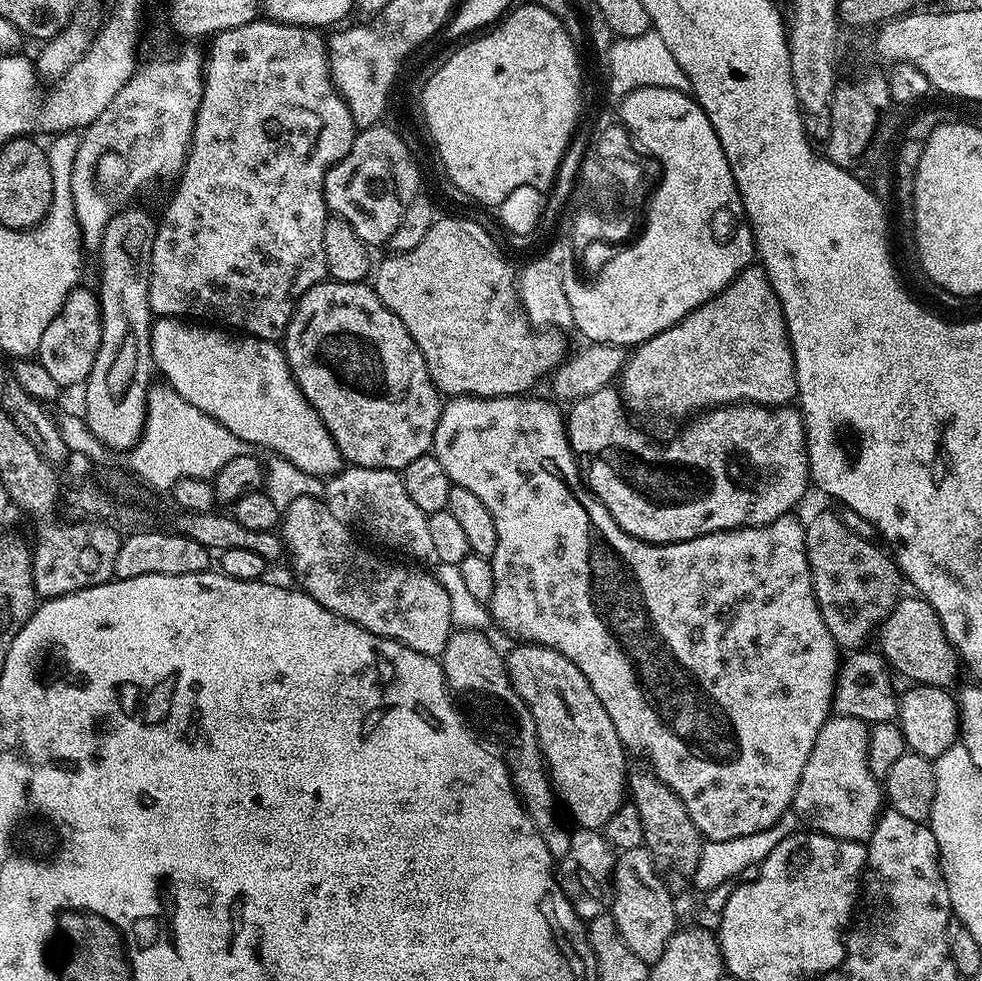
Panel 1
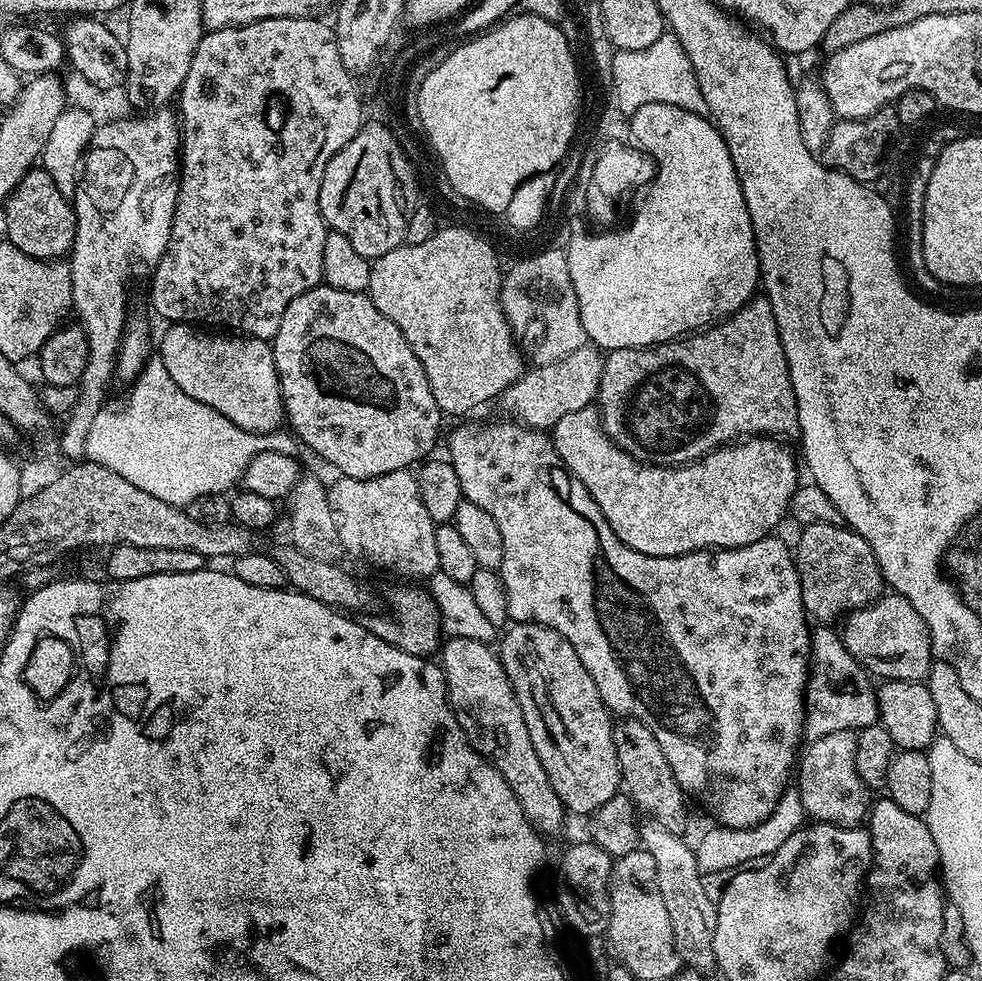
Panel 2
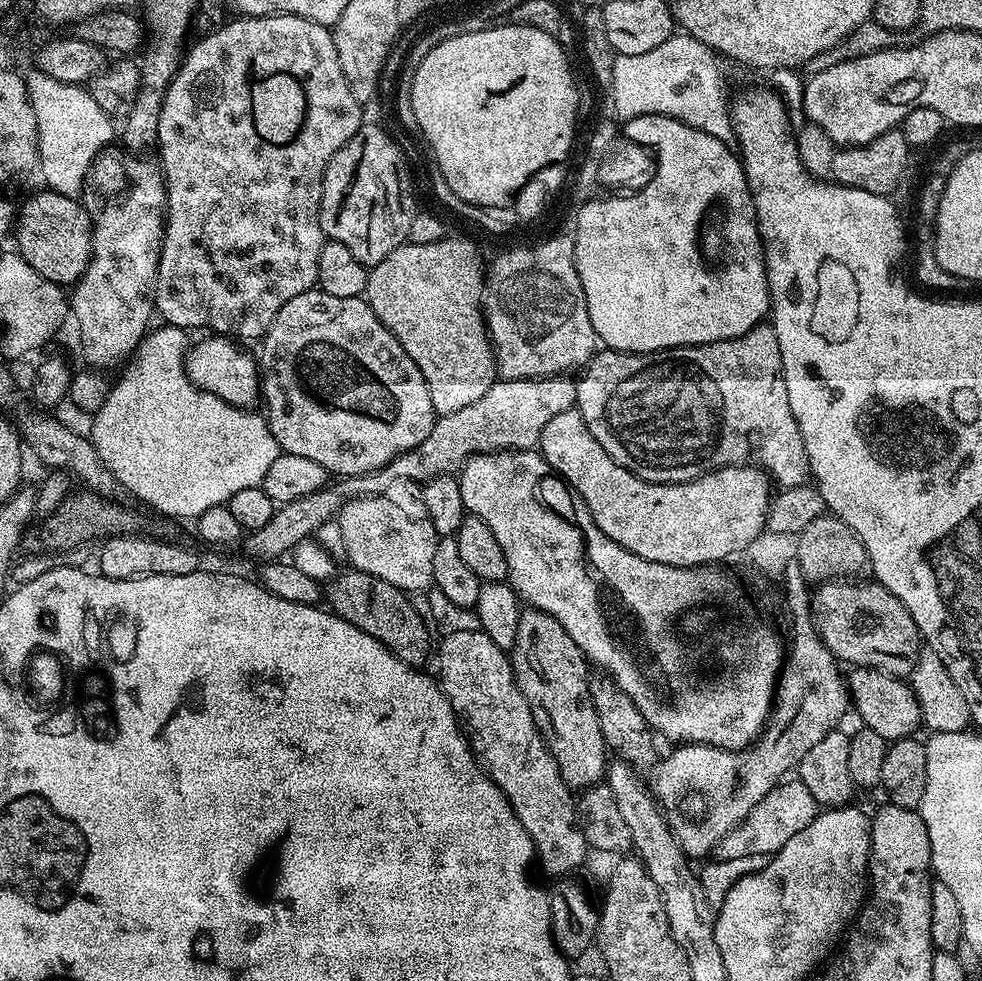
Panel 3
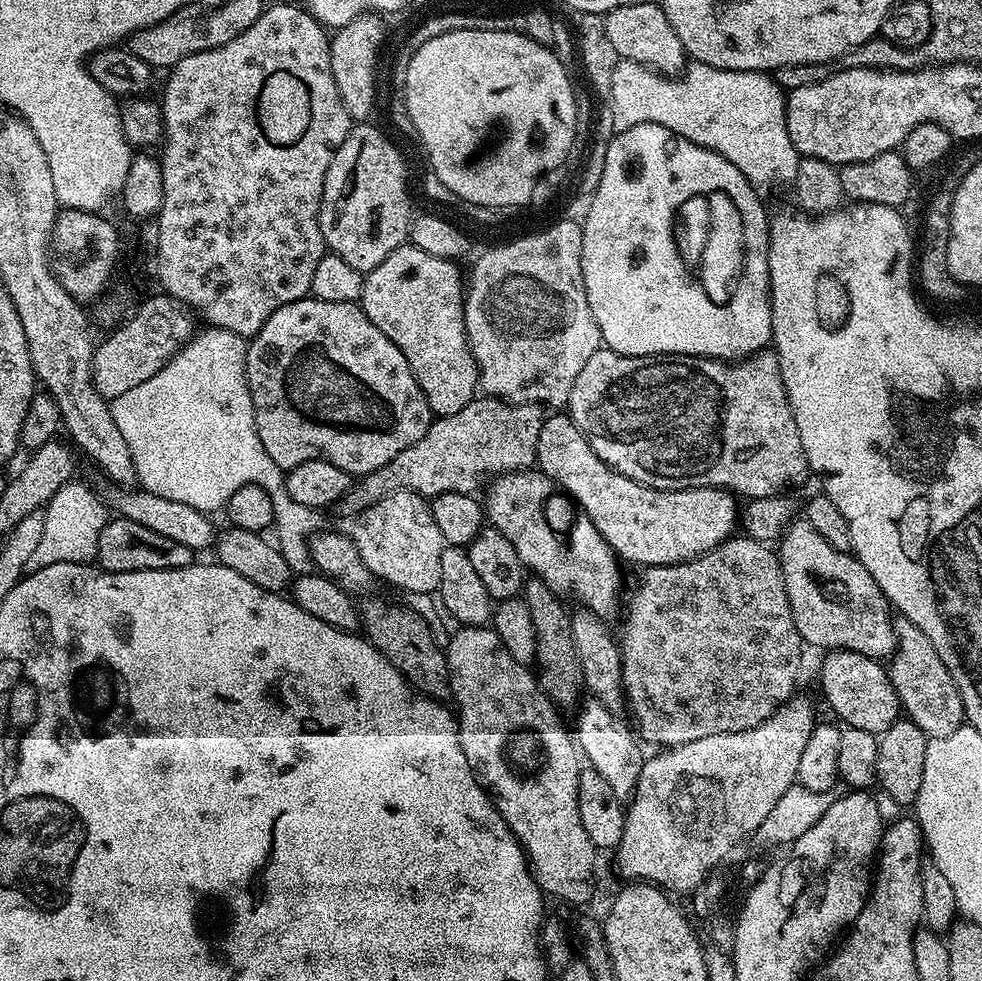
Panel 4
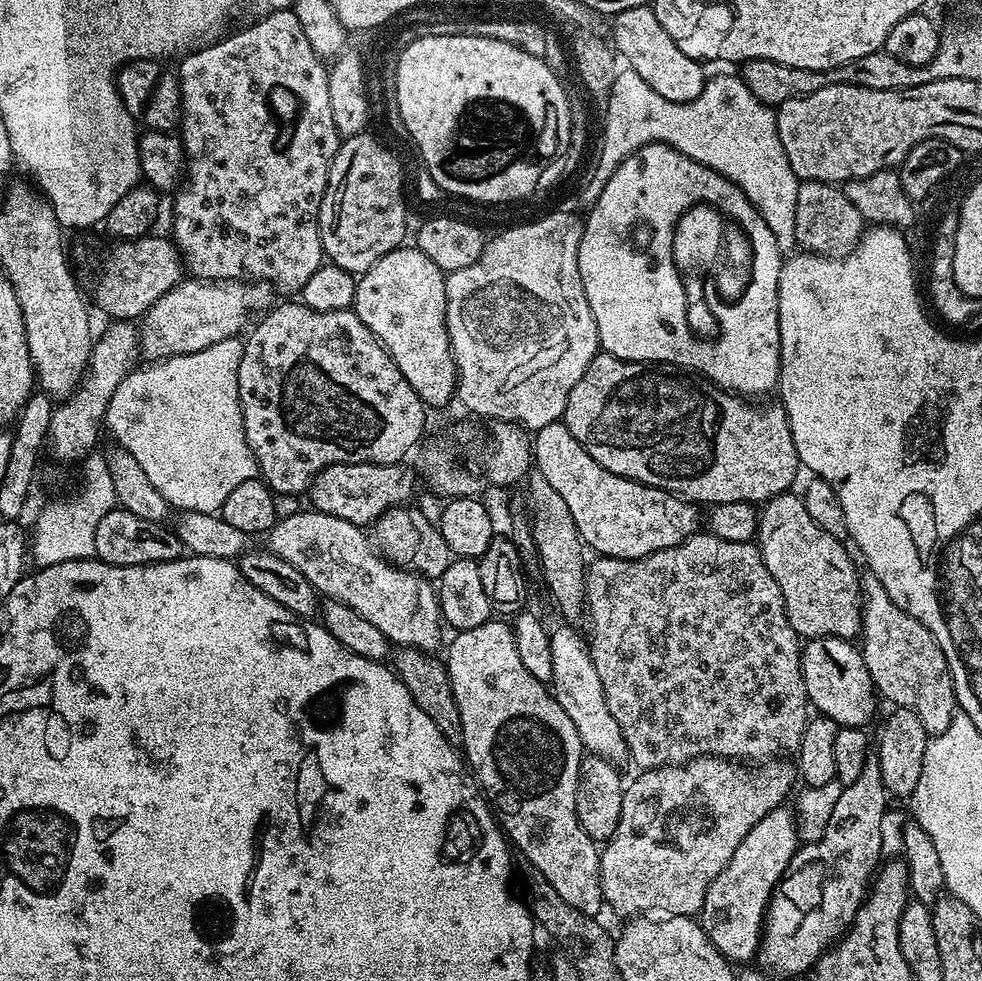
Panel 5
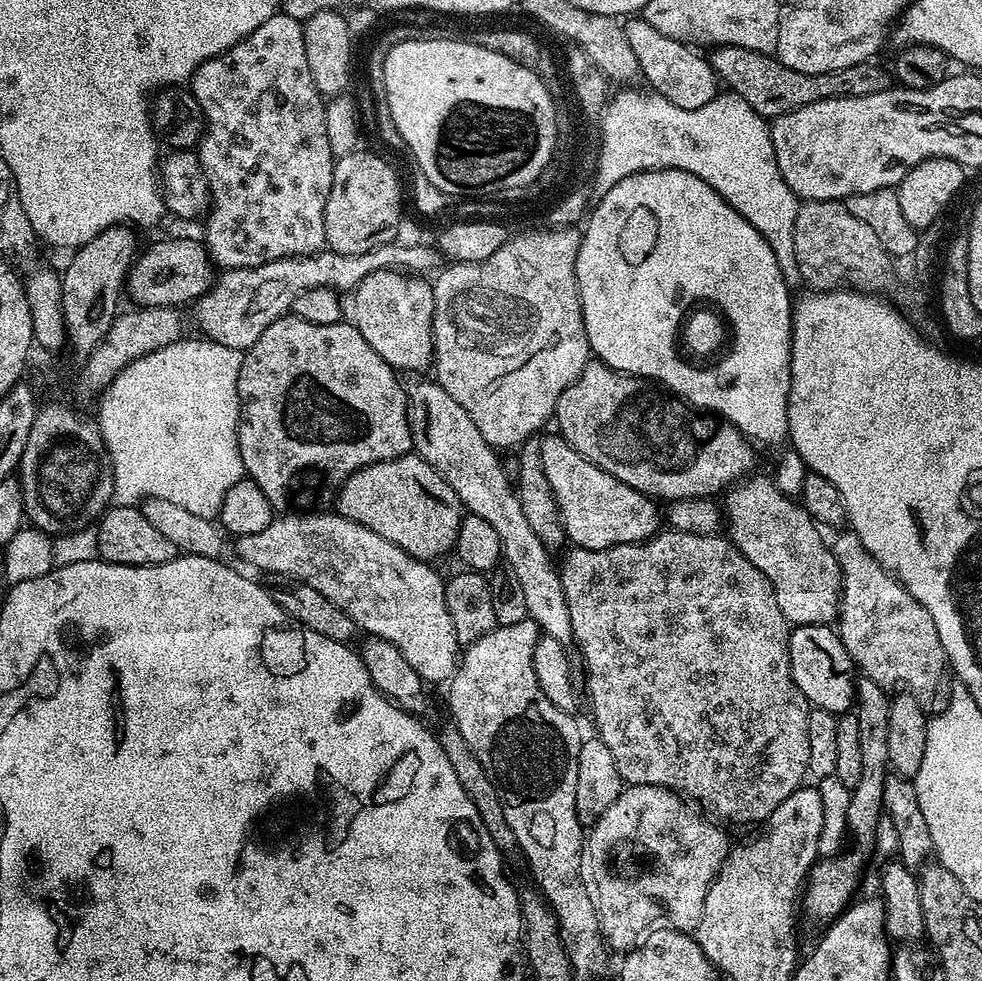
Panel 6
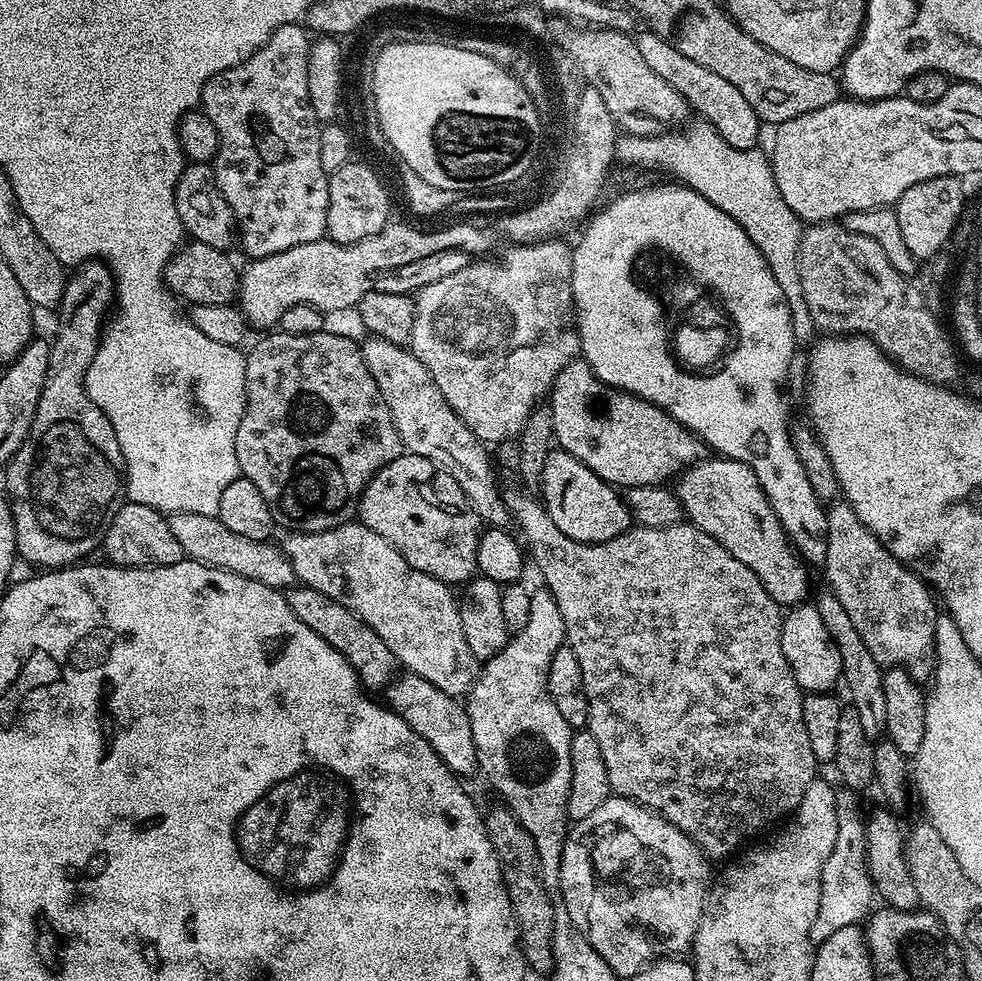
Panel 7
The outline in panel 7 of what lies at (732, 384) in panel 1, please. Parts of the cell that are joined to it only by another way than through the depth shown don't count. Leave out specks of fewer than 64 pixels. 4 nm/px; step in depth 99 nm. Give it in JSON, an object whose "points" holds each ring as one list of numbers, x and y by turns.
{"points":[[582,358,571,360,552,383,550,407,554,418,555,443,563,451,590,466,598,478,620,490,651,484,667,485,706,456,704,441,688,428,683,428,669,412,663,412,633,392,624,392,621,388,611,388,609,384,604,384]]}

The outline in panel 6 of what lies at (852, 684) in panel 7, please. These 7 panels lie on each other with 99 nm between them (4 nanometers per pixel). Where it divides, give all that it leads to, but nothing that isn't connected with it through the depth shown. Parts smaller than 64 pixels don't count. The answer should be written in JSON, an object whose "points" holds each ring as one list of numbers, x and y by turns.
{"points":[[861,675,856,682,856,698,854,701,854,714,858,718,858,730,861,731,861,753,862,753,862,778,858,778,858,786,850,789,852,797,850,798,850,810,848,811,848,831,850,840,856,843,856,848,849,847,839,854,821,859,813,864,812,871,809,872,807,881,802,889,802,912,812,920,824,920,831,922,853,903,857,895,856,887,860,884,860,875,864,872,864,859,868,856,868,851,872,848,872,843,876,840,876,831,882,824,882,813,884,812,884,799,882,790,886,778,890,774,888,767,888,755,890,754,890,706,892,701,889,693,878,682]]}

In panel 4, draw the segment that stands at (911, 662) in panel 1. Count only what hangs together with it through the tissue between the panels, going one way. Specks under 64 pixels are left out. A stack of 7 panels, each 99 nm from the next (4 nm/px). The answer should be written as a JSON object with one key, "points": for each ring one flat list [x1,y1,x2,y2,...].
{"points":[[806,518,791,521,778,540,780,573,790,602,790,614,805,645,823,650,866,654,887,661,896,650,896,620,886,594,870,578,870,570,851,551,835,548]]}

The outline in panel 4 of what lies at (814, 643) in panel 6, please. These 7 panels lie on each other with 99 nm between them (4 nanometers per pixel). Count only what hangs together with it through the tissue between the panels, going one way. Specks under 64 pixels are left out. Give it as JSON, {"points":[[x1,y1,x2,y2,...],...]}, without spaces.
{"points":[[832,650,825,656,828,657,820,664,820,688,837,721,844,720,840,722,849,728,879,734,901,719,900,699,890,682,887,667,881,661,871,660,866,654,843,650]]}

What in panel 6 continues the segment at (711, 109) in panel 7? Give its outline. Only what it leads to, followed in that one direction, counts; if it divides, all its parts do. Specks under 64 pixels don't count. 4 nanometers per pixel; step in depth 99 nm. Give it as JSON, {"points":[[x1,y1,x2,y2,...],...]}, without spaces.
{"points":[[632,18,624,24,626,39,637,58,639,75,649,80,651,91,662,98,674,102,674,106,682,106,682,110,698,110,698,106,706,106,718,95,718,77,711,63,699,56,695,47,683,44,681,40,661,34,642,18]]}

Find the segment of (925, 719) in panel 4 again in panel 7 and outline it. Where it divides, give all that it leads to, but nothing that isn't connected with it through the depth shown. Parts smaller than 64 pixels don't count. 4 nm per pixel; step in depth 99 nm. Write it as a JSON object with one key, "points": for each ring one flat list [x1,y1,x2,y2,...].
{"points":[[833,503,827,509,827,514,826,558,822,565,822,571,828,575,827,587,836,595,838,602,842,602,842,610,846,610,858,634,862,634,862,642,866,642,870,654,874,654,881,666,899,666,918,681,931,681,932,671,936,669,934,630,938,615,933,589,921,580,917,572,886,550,886,546,864,525,862,518,854,514,848,503]]}

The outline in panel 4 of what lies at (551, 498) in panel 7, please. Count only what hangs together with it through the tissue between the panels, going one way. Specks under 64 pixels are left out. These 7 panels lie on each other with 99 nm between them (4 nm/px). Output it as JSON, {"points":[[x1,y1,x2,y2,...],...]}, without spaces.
{"points":[[552,414,545,419,536,439,536,464,539,471,559,485,574,501,575,507,579,511,581,508,584,511,581,513,594,522,598,534,606,538,617,557,624,562,629,560,632,564,640,564,639,566,651,566,693,560,703,552,714,550,714,546,729,539,738,528,738,500,727,488,662,490,626,478,606,462,602,462,602,458,594,454,594,450,590,450,590,442,586,442,578,426,574,426,571,416,567,414]]}

